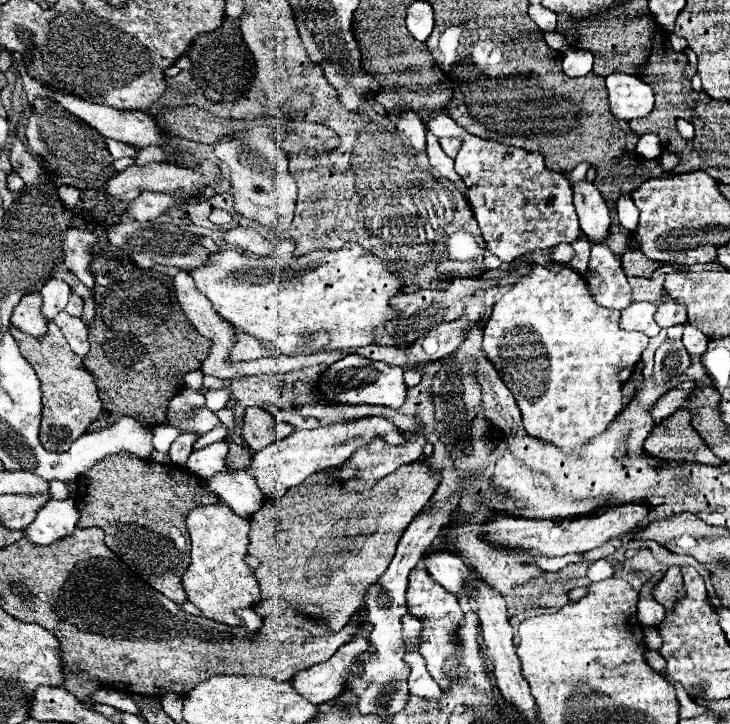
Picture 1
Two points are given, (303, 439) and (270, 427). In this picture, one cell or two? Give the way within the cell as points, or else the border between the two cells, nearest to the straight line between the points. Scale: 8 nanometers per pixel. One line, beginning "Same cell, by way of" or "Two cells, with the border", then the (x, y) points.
Two cells, with the border (253, 452), (263, 450), (266, 446), (290, 436), (295, 430)

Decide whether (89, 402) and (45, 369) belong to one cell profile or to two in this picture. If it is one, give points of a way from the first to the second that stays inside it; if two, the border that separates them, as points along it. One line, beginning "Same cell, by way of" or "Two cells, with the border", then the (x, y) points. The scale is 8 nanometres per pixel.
Same cell, by way of (67, 372)

